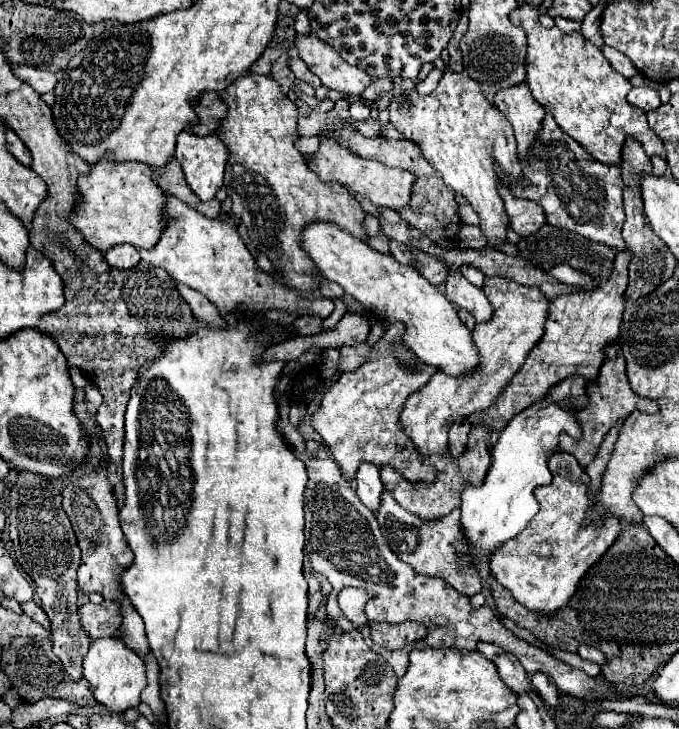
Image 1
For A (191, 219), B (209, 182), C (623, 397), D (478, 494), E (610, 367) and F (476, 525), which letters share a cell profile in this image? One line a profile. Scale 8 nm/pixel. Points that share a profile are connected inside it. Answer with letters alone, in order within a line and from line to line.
A
B
C E
D F

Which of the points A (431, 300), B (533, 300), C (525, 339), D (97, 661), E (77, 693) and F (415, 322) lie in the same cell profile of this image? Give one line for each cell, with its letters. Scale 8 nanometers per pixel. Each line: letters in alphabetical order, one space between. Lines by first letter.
A F
B C
D
E

